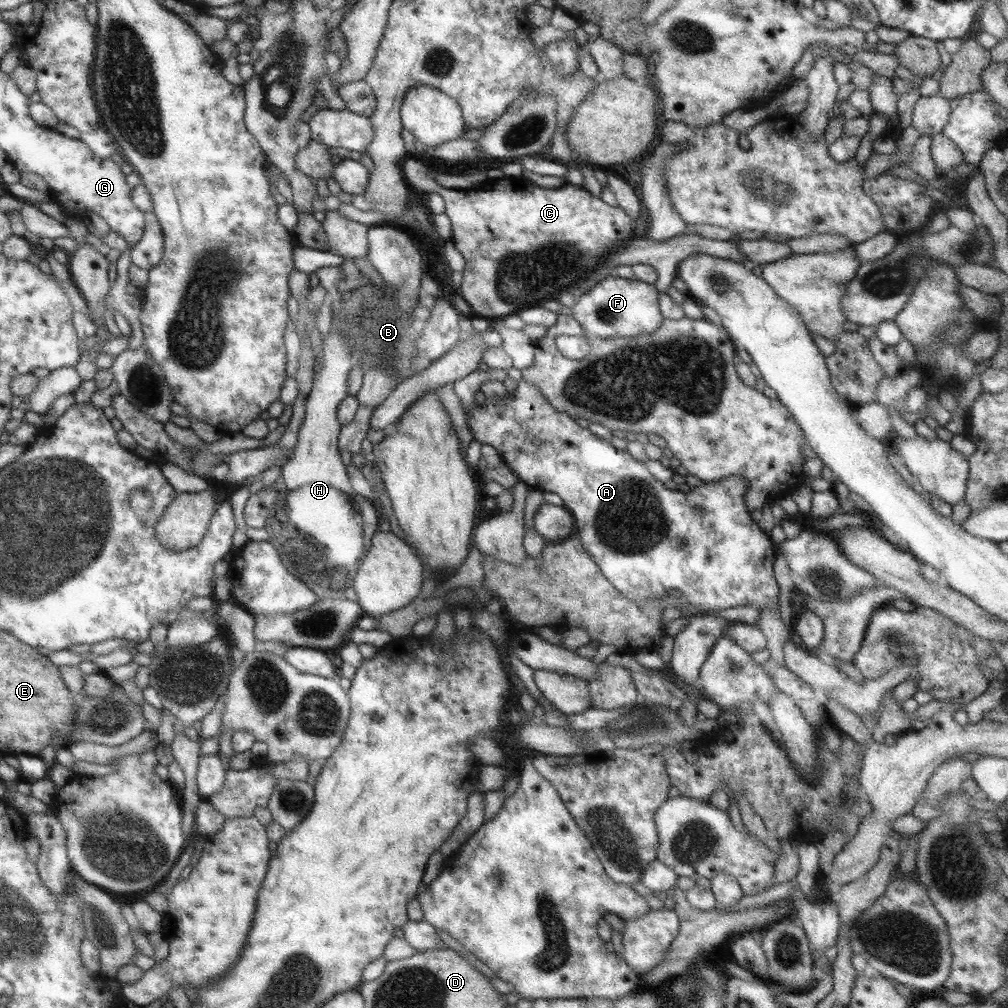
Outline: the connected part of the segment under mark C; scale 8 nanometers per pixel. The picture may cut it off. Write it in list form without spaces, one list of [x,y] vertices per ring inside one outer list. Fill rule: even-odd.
[[[408,155],[401,162],[401,172],[417,191],[435,192],[443,197],[443,212],[451,220],[449,240],[465,260],[459,294],[471,308],[472,315],[487,319],[513,315],[535,302],[549,298],[563,289],[573,289],[579,278],[599,265],[609,252],[634,236],[638,230],[629,215],[619,206],[605,204],[591,196],[583,186],[565,183],[559,188],[541,188],[525,178],[497,178],[482,181],[478,186],[450,189],[435,185],[418,156]]]

